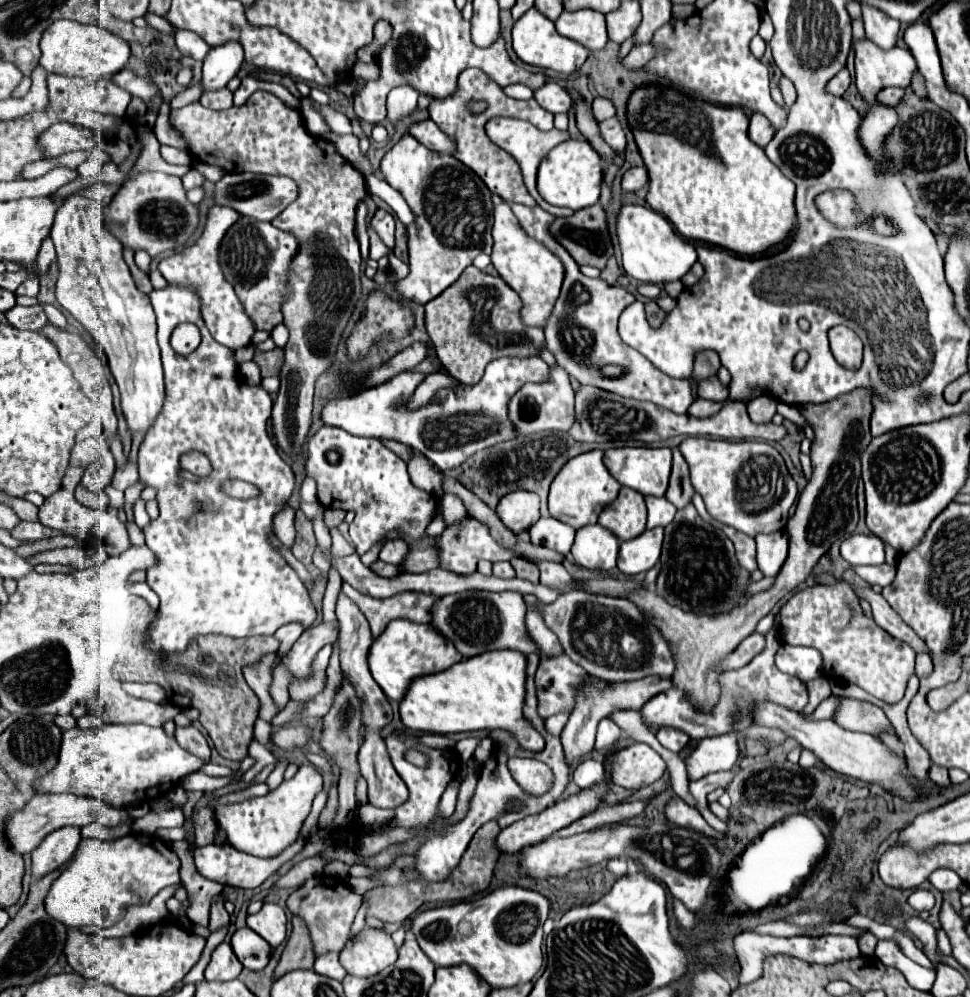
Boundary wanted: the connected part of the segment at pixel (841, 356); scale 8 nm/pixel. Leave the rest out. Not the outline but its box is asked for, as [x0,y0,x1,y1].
[828,326,862,369]

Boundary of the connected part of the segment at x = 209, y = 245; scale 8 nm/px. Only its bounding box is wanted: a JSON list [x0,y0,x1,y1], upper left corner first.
[158,206,256,350]

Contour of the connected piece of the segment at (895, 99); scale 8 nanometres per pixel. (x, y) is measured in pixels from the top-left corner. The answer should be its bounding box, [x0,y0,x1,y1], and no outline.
[876,88,904,106]

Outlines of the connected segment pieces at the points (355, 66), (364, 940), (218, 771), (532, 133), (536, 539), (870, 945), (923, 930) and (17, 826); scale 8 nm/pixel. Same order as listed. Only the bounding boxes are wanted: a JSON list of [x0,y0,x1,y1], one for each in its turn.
[[352,56,380,80],[340,930,398,978],[200,762,232,776],[486,118,574,216],[530,516,576,554],[860,932,878,956],[906,916,940,964],[8,794,130,854]]

